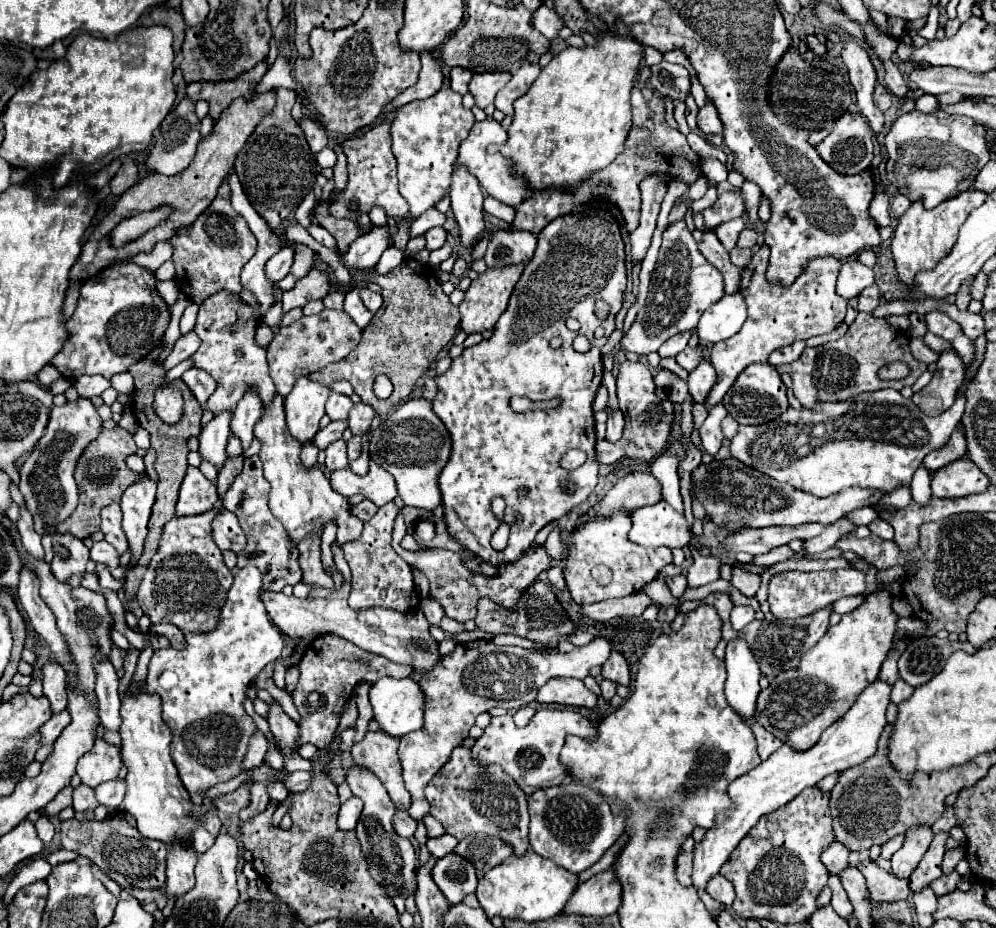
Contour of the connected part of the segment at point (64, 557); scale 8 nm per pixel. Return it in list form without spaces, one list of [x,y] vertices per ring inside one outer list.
[[[53,534],[53,552],[55,558],[51,562],[53,576],[59,582],[69,586],[79,586],[85,574],[85,564],[89,560],[89,548],[75,536],[67,534]]]

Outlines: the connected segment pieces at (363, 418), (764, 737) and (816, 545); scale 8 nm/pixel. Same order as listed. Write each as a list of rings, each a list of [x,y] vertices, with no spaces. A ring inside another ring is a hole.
[[[365,402],[355,404],[349,412],[349,430],[353,434],[365,434],[365,430],[371,426],[373,416],[375,416],[375,410],[369,404]]]
[[[753,724],[753,726],[751,726],[751,732],[753,732],[755,740],[757,740],[757,748],[759,748],[761,760],[767,760],[777,748],[783,746],[783,742],[781,742],[779,738],[775,738],[771,732],[767,732],[767,730],[761,728],[759,724]]]
[[[839,524],[825,526],[825,530],[823,530],[819,536],[811,538],[811,542],[805,544],[805,554],[829,550],[829,548],[833,548],[833,544],[835,544],[839,538],[843,538],[843,536],[845,536],[845,532],[843,532],[843,528],[841,528]]]

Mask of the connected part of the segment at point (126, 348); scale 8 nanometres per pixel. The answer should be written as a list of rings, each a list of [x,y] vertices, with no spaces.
[[[133,262],[107,268],[93,284],[87,280],[81,286],[75,314],[67,320],[69,340],[59,354],[55,354],[51,364],[69,380],[83,374],[111,378],[125,372],[131,364],[161,344],[167,324],[169,306],[155,292],[155,276],[149,270]]]

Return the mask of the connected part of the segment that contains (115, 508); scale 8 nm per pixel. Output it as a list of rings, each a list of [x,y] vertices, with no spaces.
[[[109,504],[101,512],[101,530],[105,534],[105,540],[115,546],[119,554],[127,550],[127,538],[121,530],[121,508],[119,504]]]

